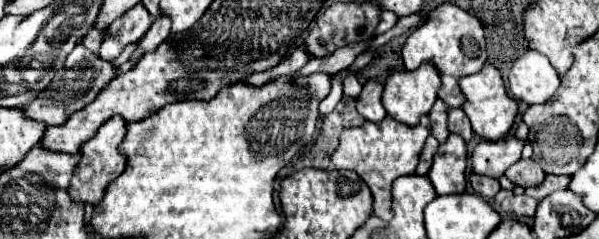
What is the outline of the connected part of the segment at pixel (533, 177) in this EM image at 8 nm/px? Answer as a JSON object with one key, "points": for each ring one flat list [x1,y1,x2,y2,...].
{"points":[[520,159,518,163,514,163,508,171,506,177,514,183,514,185,522,185,522,187,532,187,532,185,540,185,544,179,544,171,542,167,532,161,532,159]]}

